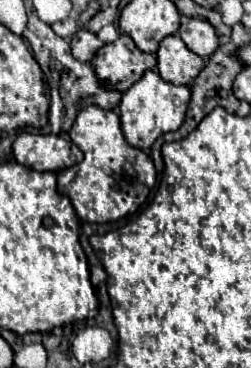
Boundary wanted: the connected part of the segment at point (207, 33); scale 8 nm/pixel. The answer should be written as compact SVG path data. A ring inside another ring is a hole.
M183 16L179 36L187 44L189 50L193 50L195 54L199 54L203 58L211 56L219 46L219 36L207 20L197 20L197 18Z

